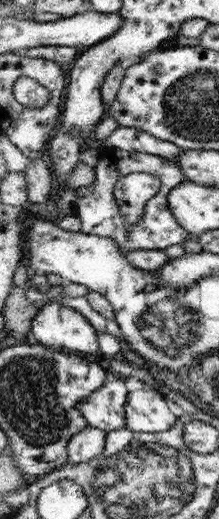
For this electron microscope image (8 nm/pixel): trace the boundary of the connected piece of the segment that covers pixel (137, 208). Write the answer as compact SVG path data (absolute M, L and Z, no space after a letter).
M136 172L118 181L117 199L130 225L138 225L146 215L150 199L162 191L164 181L154 173Z

